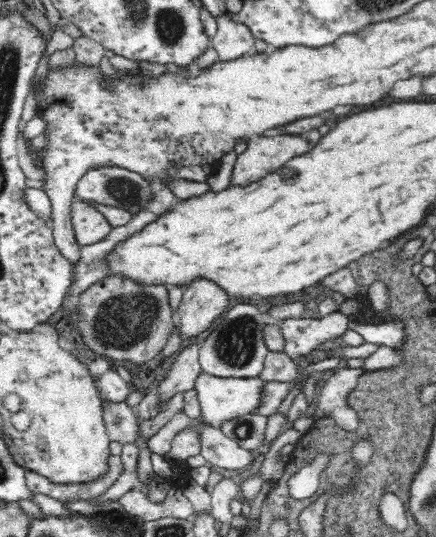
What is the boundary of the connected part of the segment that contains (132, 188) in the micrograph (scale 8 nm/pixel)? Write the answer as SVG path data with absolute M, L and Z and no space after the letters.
M119 166L85 172L76 184L78 200L86 203L93 201L103 206L115 206L131 214L146 212L149 204L154 201L155 194L147 176Z

